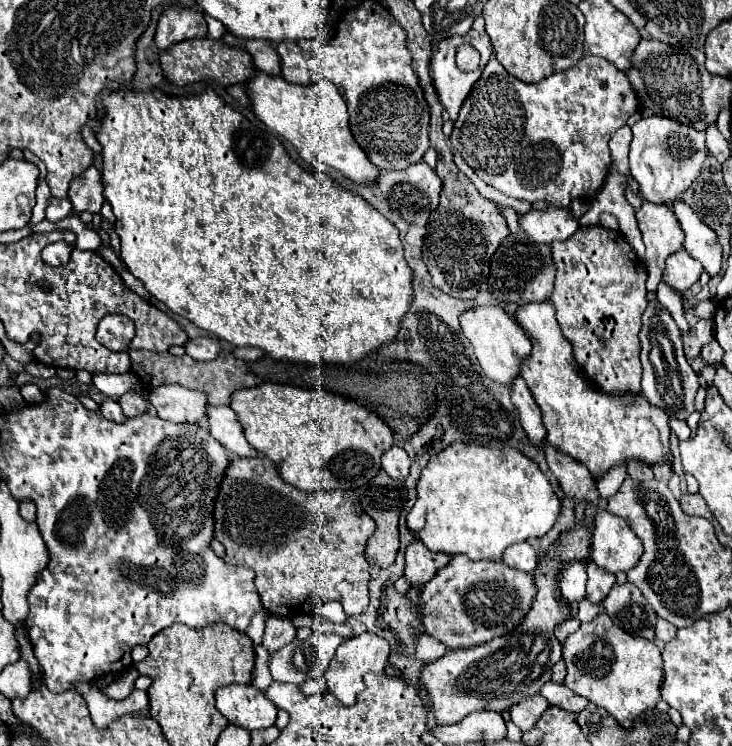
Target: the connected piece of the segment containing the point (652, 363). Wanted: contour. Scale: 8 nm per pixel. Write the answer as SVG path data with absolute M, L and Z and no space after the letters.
M649 302L643 314L643 328L639 332L639 338L641 338L641 362L643 362L643 380L641 380L643 396L653 406L665 410L669 418L687 420L695 412L695 394L699 390L699 380L685 360L681 330L677 328L667 310L657 306L655 302Z

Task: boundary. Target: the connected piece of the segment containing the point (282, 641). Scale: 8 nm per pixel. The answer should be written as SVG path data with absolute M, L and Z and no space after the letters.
M269 616L265 622L265 634L263 634L263 646L269 652L275 652L277 648L289 644L295 638L295 628L289 618L281 616Z

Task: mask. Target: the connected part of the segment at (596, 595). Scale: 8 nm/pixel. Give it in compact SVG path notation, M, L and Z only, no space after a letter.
M589 562L585 566L585 570L587 570L587 576L589 576L589 580L587 580L587 598L591 602L601 602L607 596L609 588L615 584L615 576L611 572L607 572L605 568L597 566L595 562Z

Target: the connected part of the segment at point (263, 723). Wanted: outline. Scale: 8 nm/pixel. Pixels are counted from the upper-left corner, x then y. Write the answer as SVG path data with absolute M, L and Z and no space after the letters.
M227 684L215 692L217 710L227 716L231 724L247 730L263 730L275 724L277 706L265 700L265 694L253 684Z

